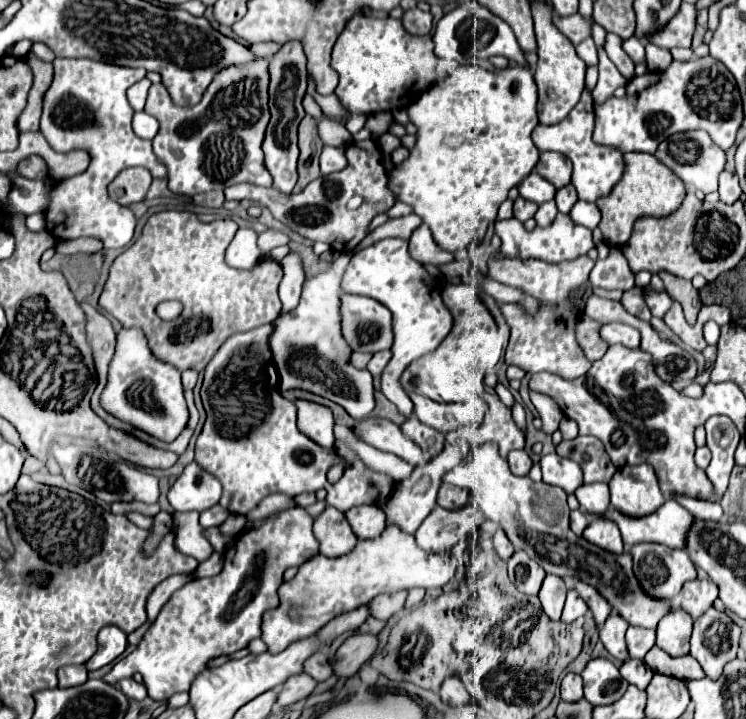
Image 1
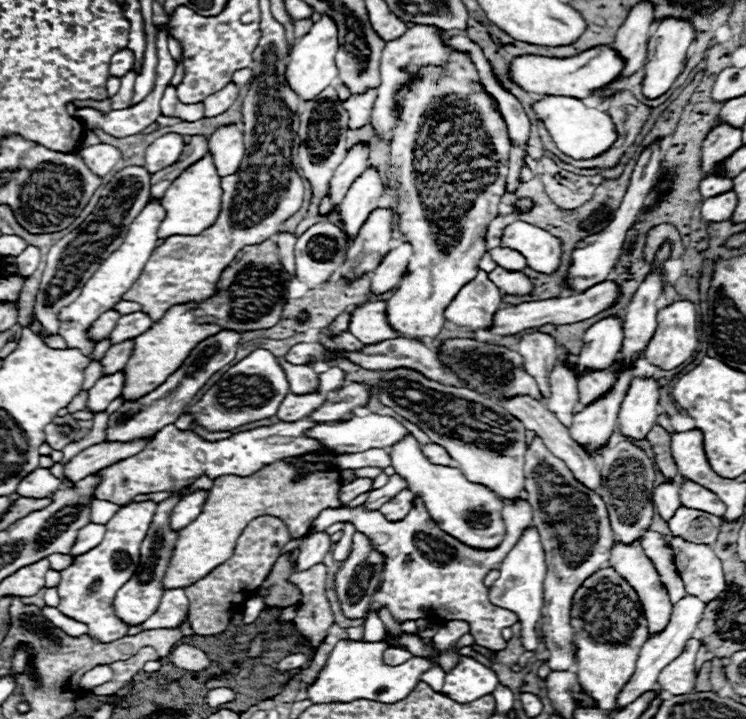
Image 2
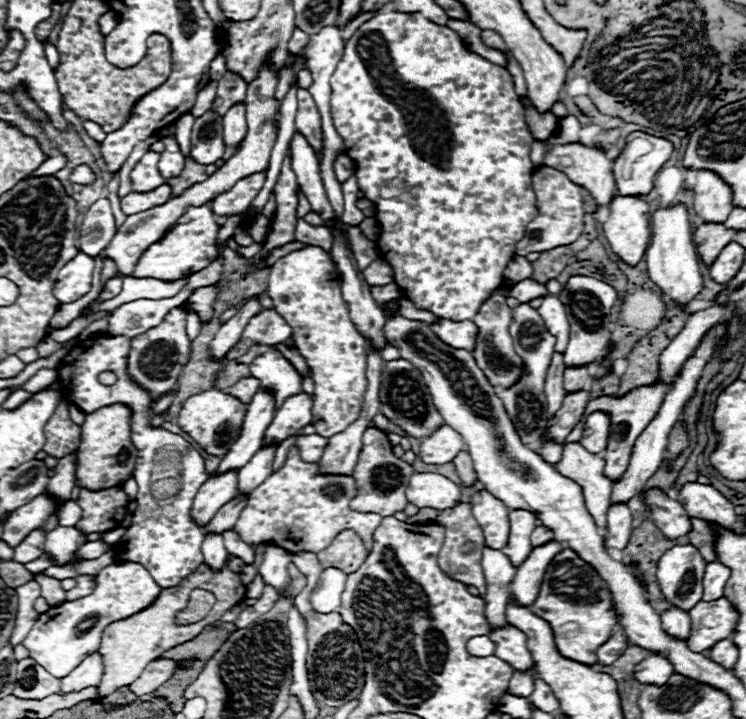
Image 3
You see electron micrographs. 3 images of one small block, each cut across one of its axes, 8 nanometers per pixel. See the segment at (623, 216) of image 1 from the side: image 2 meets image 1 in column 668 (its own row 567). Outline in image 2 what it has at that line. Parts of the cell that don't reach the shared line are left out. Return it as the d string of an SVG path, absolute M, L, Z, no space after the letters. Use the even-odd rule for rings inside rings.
M274 462L264 466L260 472L252 476L220 476L214 480L214 486L208 492L208 500L204 502L204 512L186 528L180 530L176 540L176 548L172 554L172 564L164 576L166 588L186 588L206 576L216 564L222 564L232 556L234 544L240 532L256 518L256 516L278 516L288 524L290 536L298 538L308 534L312 520L324 508L338 508L338 488L342 482L340 472L318 470L306 474L302 480L294 480L296 468L290 462Z

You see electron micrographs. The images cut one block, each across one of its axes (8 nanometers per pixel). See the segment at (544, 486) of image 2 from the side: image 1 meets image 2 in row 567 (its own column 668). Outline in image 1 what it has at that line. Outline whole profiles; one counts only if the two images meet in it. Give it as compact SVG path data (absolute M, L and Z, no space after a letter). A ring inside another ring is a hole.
M636 544L630 548L630 556L634 560L634 574L650 598L670 602L684 586L684 582L696 578L696 568L684 550L672 550L664 544Z

